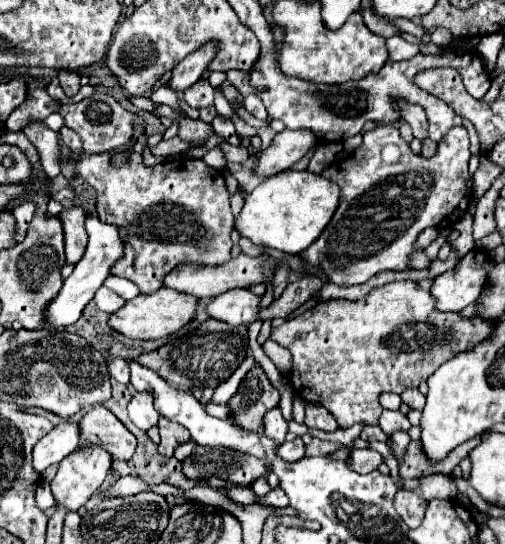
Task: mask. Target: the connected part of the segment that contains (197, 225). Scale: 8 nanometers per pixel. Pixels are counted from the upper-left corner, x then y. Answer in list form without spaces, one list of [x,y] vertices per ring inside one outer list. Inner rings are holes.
[[[128,151],[130,163],[116,169],[110,165],[110,155],[86,155],[82,159],[74,161],[74,173],[82,177],[86,183],[90,183],[98,191],[98,217],[104,223],[120,225],[120,235],[126,243],[126,259],[118,261],[112,267],[112,275],[126,277],[134,281],[142,293],[154,293],[162,287],[164,277],[180,263],[202,263],[202,265],[224,265],[230,261],[230,249],[232,249],[232,227],[234,217],[230,209],[230,195],[226,191],[224,175],[222,171],[208,167],[202,159],[188,159],[178,157],[166,163],[160,163],[156,167],[144,167],[142,155]]]

